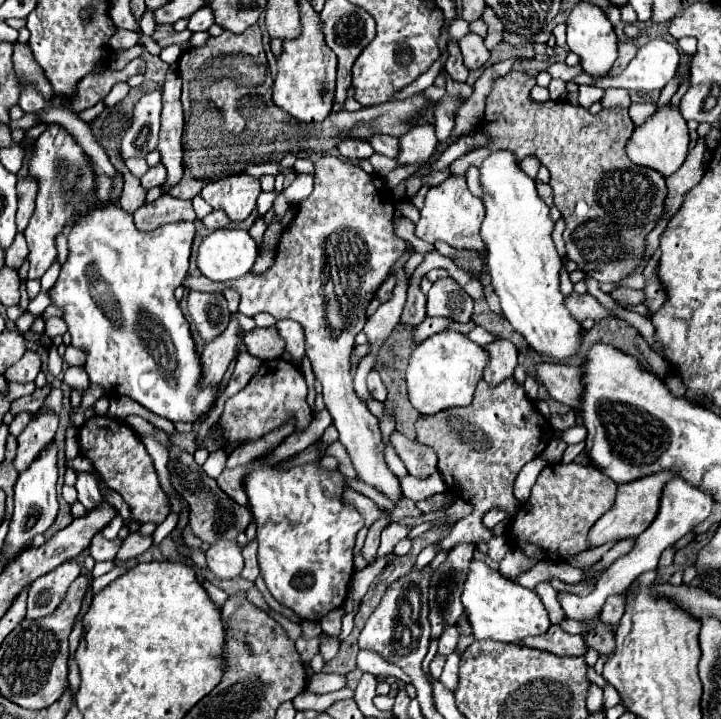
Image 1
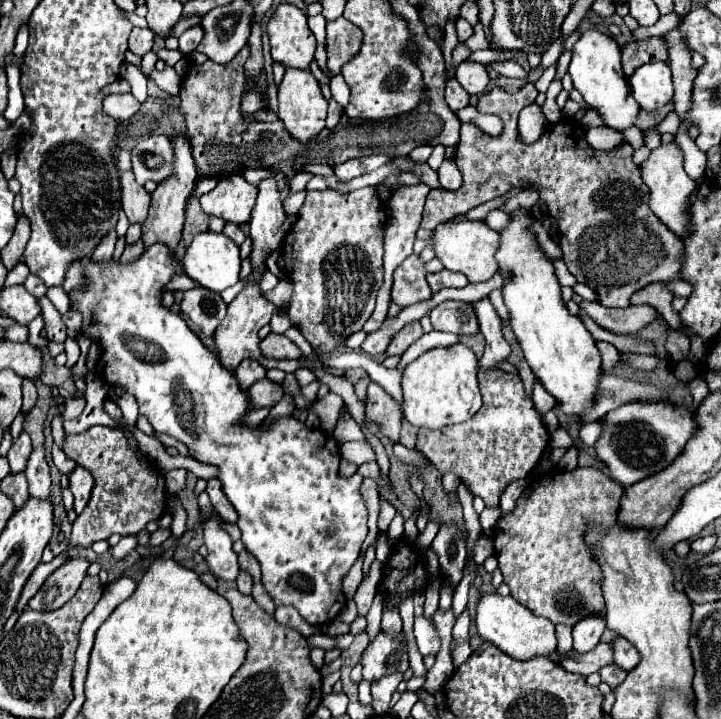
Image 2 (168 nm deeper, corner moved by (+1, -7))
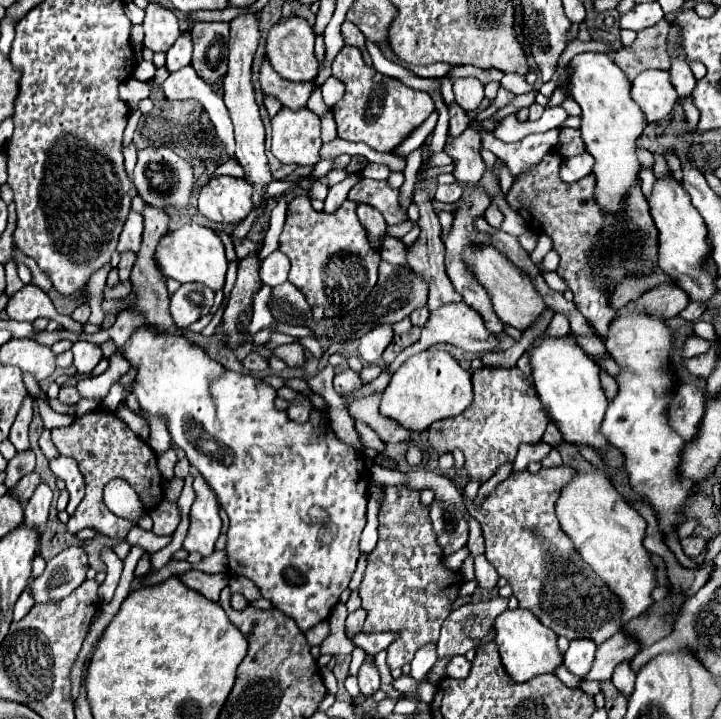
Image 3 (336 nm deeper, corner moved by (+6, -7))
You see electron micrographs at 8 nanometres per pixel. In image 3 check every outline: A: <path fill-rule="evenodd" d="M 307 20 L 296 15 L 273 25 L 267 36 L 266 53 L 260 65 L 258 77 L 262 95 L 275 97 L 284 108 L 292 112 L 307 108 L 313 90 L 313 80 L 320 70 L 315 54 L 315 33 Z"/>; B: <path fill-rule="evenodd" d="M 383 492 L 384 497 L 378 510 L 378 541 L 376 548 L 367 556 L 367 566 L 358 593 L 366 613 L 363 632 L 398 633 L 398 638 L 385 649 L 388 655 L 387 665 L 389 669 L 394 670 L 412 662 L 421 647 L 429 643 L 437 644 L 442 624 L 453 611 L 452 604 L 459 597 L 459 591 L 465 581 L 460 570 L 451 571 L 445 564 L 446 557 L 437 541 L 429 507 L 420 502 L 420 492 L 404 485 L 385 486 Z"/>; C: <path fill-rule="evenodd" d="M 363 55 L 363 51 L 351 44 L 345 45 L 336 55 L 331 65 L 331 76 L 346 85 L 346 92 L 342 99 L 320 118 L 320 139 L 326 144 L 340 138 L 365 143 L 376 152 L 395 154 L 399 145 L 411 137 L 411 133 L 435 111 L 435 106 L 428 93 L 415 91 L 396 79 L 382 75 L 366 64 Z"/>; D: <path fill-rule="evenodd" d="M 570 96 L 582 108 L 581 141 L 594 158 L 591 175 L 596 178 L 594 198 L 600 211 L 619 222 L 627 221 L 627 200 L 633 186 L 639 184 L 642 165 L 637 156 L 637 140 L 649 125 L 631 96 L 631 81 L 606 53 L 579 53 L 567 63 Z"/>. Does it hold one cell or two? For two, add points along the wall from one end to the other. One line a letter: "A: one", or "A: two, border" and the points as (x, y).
A: two, border (265, 55), (271, 66), (285, 79), (300, 83), (305, 81), (312, 82)
B: one
C: two, border (331, 109), (335, 123), (338, 137)
D: one

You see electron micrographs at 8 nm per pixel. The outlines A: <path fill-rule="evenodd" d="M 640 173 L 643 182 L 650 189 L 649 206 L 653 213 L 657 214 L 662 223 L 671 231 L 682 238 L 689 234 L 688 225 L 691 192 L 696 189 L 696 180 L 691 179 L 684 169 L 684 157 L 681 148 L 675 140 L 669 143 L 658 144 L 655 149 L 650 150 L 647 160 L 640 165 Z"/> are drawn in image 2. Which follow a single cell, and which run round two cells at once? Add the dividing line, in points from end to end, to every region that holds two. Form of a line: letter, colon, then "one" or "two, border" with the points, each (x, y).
A: one

